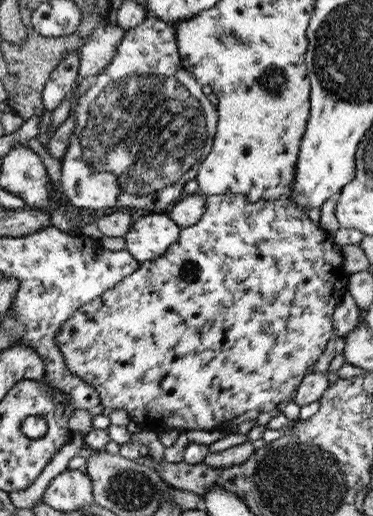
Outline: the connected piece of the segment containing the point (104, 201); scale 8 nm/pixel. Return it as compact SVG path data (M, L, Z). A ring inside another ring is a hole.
M148 16L141 24L127 29L125 36L121 38L121 44L117 46L117 52L111 59L111 62L99 73L91 79L91 87L85 93L79 96L75 104L75 116L77 116L77 124L73 131L73 135L69 140L68 152L65 152L64 159L61 161L61 184L64 189L64 203L70 203L74 207L89 210L104 211L109 208L119 210L129 208L129 210L163 210L169 204L177 202L179 196L183 194L183 186L198 177L202 163L206 161L206 157L210 154L210 150L214 145L214 137L218 127L218 114L213 104L209 104L207 99L207 88L198 81L191 73L183 69L181 65L181 57L179 57L179 47L177 47L177 37L175 37L175 27L169 23L163 22L157 17Z

